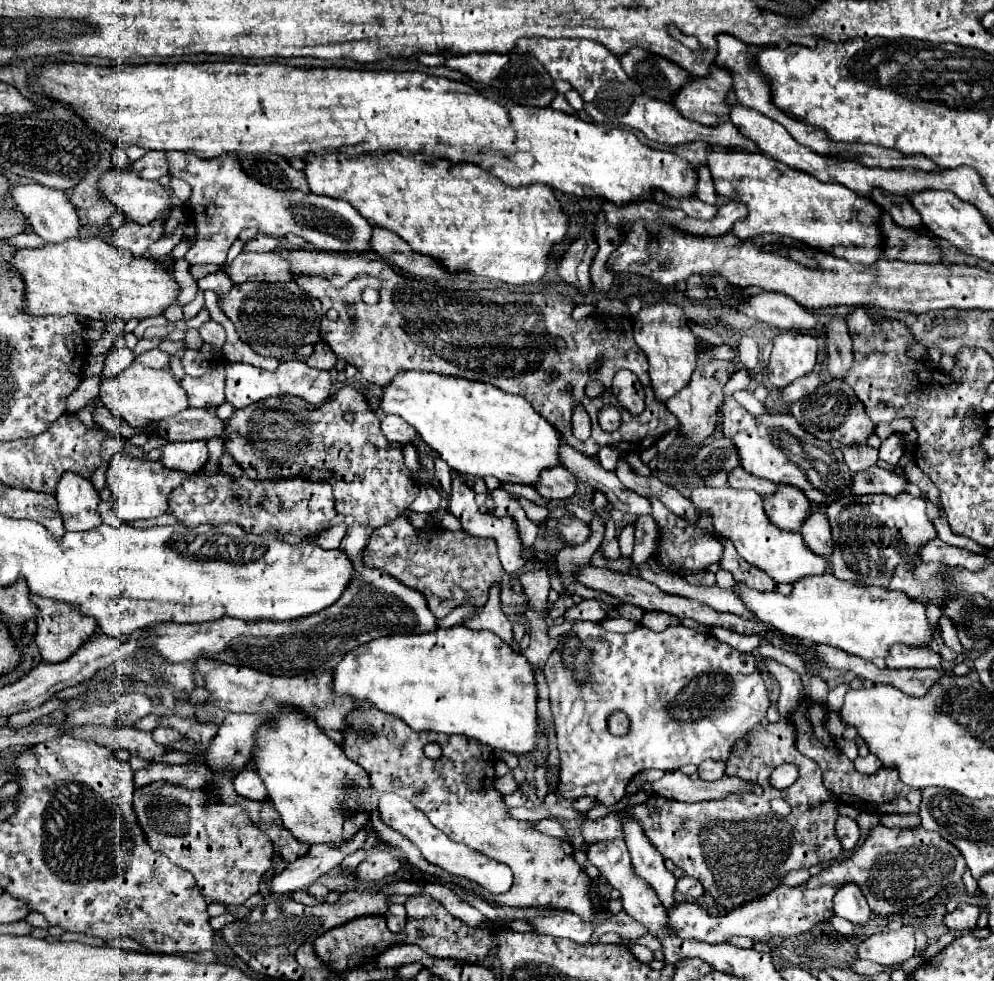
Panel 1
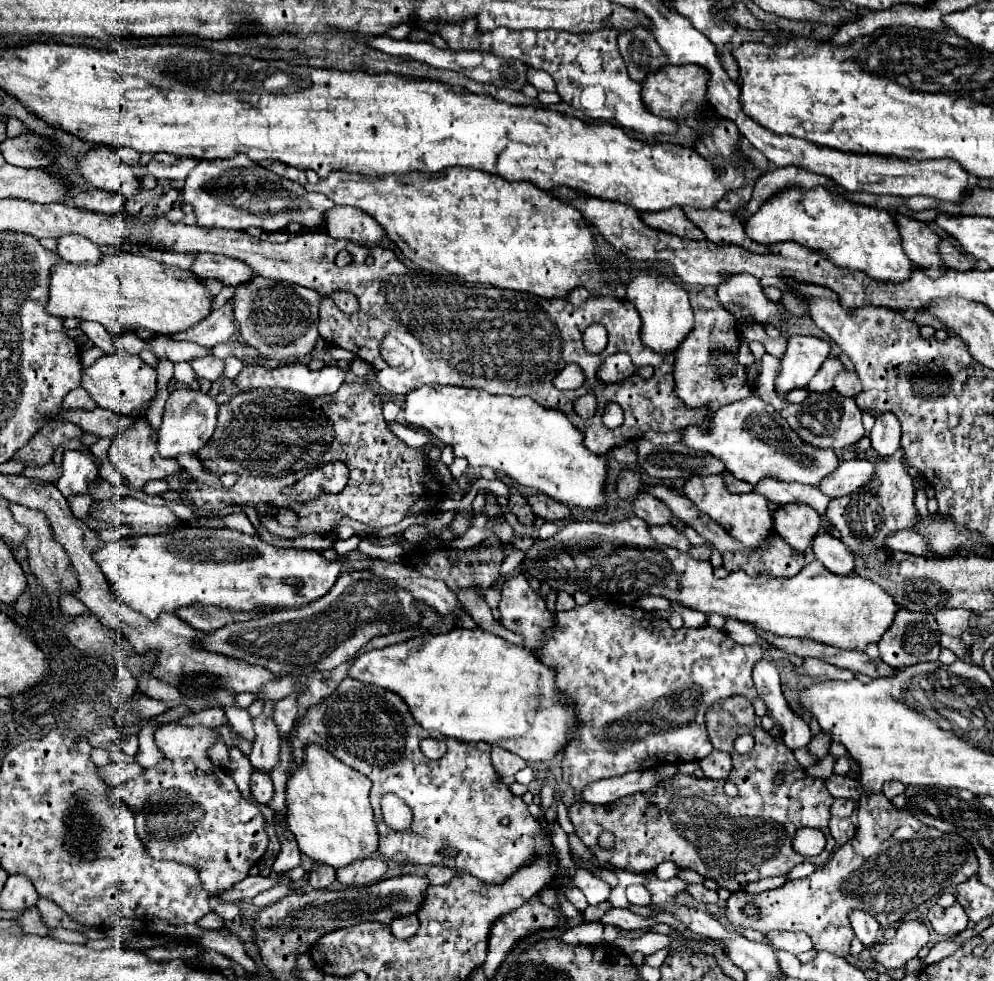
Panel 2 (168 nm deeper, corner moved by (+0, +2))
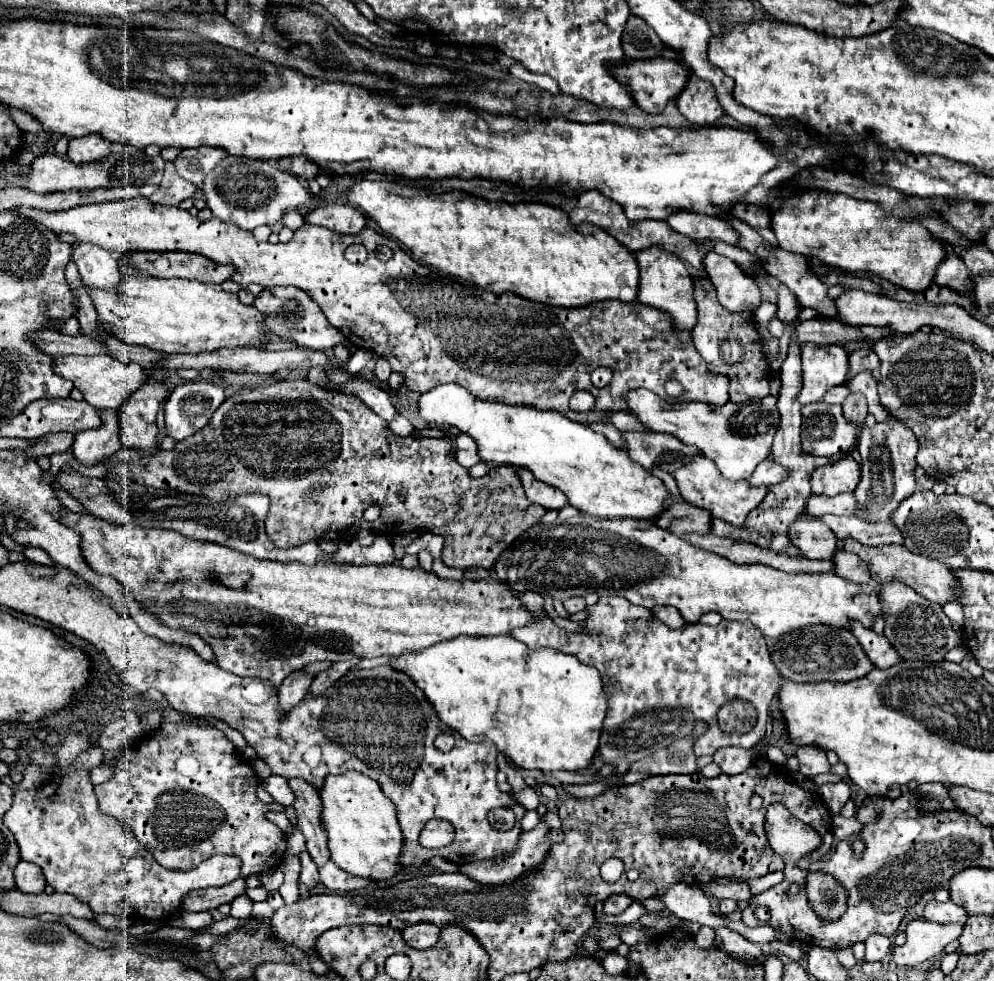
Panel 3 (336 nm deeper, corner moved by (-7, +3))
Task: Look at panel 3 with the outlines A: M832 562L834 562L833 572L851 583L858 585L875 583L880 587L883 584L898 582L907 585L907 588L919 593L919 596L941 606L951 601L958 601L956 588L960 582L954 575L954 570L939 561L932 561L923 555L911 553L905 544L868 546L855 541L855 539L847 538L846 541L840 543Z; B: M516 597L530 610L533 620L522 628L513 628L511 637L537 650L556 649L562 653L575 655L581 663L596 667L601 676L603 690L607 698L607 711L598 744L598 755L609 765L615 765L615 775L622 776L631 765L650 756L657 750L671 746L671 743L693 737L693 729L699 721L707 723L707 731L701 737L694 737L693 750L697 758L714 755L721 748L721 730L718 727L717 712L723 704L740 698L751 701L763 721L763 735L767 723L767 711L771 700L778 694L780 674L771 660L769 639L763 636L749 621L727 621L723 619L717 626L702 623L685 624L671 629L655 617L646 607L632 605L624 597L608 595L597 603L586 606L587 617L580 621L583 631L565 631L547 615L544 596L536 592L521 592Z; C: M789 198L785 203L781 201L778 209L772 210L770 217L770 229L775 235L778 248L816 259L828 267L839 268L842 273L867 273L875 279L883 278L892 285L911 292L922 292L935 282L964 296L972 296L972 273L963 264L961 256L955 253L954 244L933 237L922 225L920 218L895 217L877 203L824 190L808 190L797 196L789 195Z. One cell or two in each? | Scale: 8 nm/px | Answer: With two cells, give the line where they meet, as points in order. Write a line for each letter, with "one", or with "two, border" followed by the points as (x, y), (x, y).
A: two, border (840, 545), (843, 549), (853, 552), (866, 565), (872, 582)
B: one
C: two, border (938, 239), (944, 249), (944, 254), (934, 273), (934, 281)

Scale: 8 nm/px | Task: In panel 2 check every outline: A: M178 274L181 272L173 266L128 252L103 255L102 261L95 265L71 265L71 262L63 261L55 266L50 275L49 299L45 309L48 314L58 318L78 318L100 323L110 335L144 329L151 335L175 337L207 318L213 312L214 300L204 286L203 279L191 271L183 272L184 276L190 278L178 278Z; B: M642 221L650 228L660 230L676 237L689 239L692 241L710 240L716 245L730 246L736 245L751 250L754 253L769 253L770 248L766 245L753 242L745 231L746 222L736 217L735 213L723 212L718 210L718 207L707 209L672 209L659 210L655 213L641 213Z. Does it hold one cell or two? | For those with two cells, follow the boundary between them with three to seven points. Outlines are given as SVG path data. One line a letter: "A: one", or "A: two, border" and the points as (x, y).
A: one
B: two, border (684, 209), (683, 211), (686, 216), (706, 238)

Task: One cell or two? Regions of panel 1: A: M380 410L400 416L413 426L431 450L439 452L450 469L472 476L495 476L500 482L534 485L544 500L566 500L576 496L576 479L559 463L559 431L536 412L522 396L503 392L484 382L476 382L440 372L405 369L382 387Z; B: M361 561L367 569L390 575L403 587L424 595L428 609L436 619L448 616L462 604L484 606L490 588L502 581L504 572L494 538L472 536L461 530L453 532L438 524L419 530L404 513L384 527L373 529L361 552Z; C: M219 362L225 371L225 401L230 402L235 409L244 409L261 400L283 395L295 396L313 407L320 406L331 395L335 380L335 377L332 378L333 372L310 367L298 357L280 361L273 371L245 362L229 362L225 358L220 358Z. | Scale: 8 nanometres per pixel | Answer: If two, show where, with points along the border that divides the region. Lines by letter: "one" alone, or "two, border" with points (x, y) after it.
A: two, border (559, 463), (552, 467), (546, 467), (539, 474), (535, 485)
B: one
C: one

